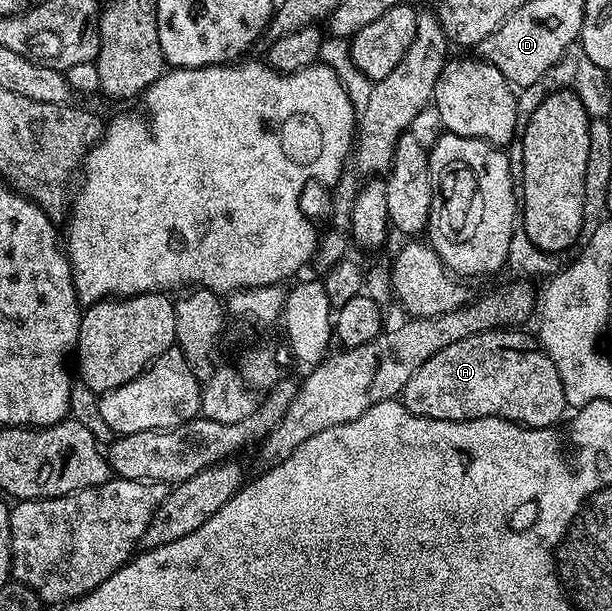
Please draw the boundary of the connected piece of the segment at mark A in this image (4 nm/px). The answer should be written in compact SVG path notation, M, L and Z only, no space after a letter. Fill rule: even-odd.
M492 330L482 332L469 338L461 338L461 342L453 342L453 346L445 346L445 350L437 350L405 382L401 399L403 405L413 414L421 418L437 418L438 420L476 420L496 416L502 420L512 420L524 428L553 428L564 419L563 411L569 405L565 398L565 390L561 386L561 378L557 374L557 366L543 351L538 339L527 330Z

